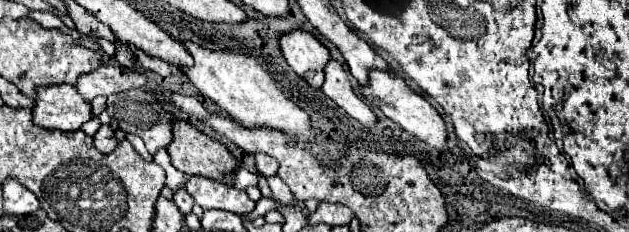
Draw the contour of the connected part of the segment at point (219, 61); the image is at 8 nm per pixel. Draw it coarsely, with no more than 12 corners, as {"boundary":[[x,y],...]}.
{"boundary":[[182,41],[188,81],[244,127],[310,143],[310,117],[254,57]]}

